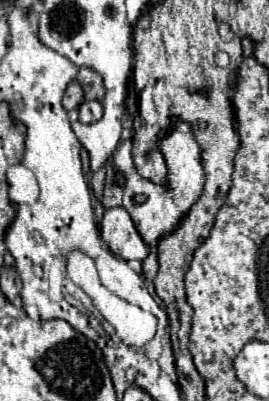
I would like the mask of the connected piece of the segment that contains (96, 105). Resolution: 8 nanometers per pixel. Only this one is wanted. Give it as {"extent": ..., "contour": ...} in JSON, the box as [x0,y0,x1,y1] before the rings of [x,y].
{"extent":[79,100,103,122],"contour":[[[85,100],[79,108],[79,120],[81,122],[97,122],[103,116],[103,104],[99,100]]]}

